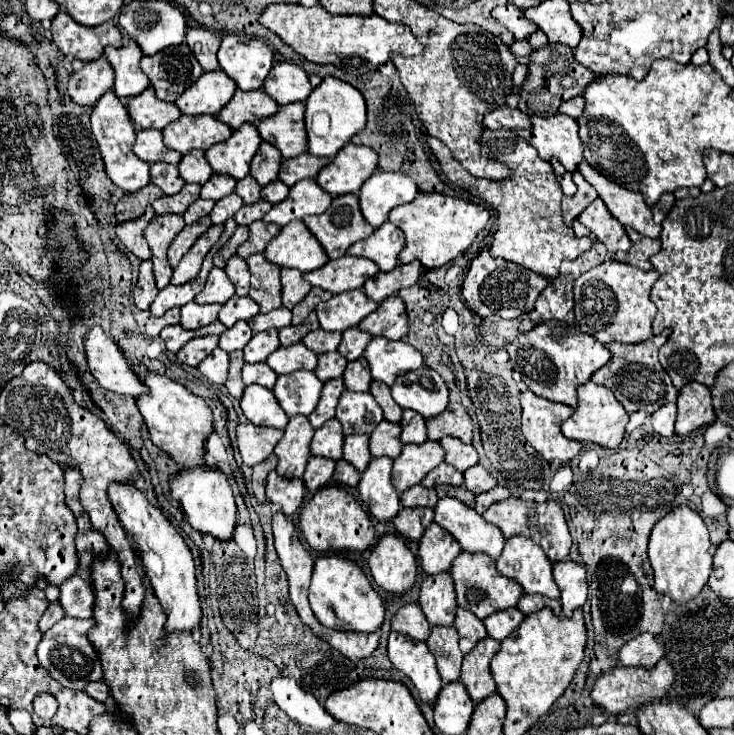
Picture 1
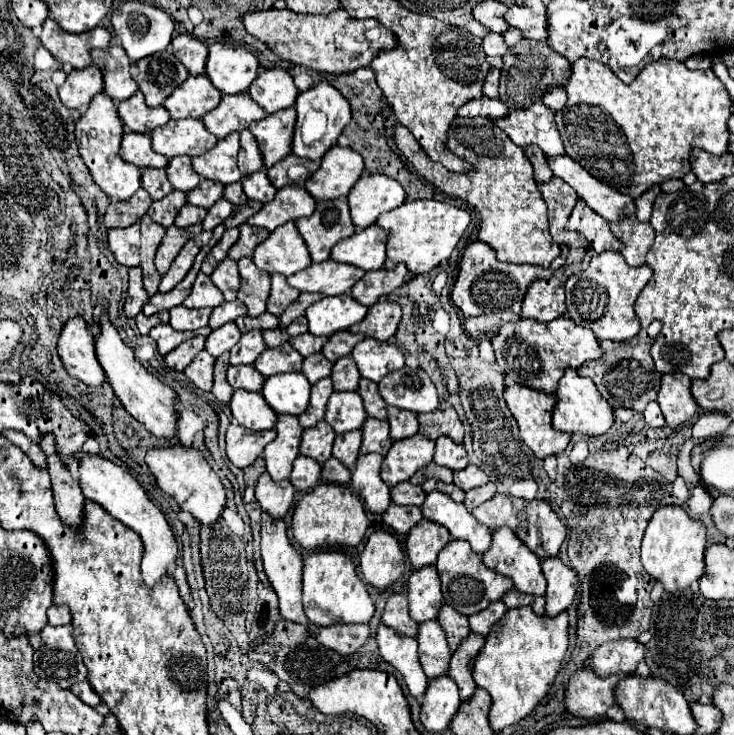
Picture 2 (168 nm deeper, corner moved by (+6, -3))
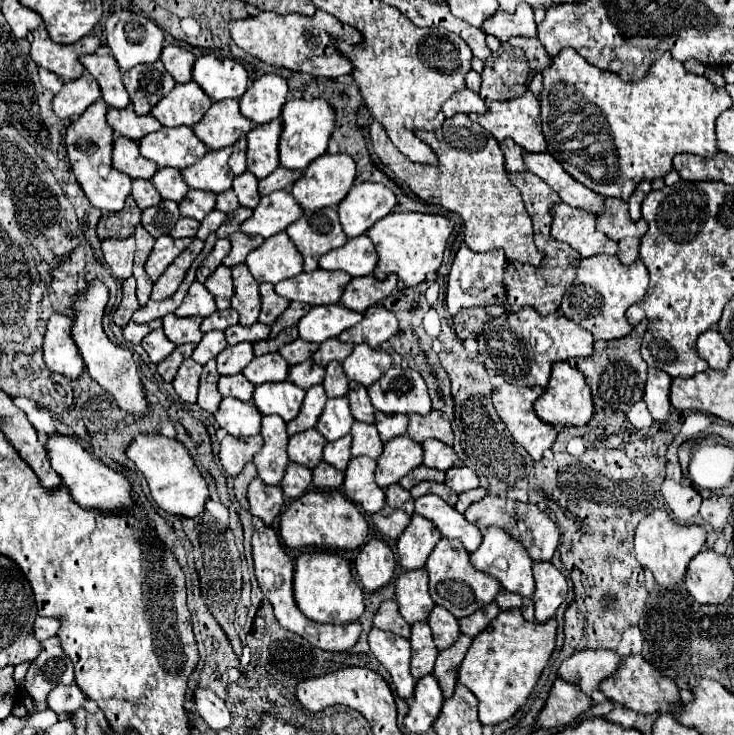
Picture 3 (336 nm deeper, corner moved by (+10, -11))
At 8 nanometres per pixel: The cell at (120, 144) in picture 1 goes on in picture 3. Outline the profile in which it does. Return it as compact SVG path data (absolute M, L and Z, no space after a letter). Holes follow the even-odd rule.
M103 99L89 105L87 111L69 125L65 133L65 147L67 147L67 157L75 173L75 179L81 185L89 203L103 213L115 213L123 209L125 199L131 195L131 177L127 177L125 173L119 173L111 165L113 129L107 125L105 113L107 113L107 105Z

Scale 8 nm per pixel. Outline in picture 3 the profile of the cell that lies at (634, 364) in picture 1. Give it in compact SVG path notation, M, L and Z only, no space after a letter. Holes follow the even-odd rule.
M637 325L629 335L621 339L611 341L595 341L593 353L589 357L575 357L569 359L569 365L581 369L585 375L591 391L593 391L593 403L597 407L609 407L613 411L627 413L633 403L641 401L641 395L645 391L645 379L647 379L647 363L639 355L643 325Z

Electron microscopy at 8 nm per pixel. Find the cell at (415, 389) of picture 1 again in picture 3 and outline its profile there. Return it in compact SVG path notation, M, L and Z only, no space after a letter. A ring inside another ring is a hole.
M401 365L391 367L369 387L371 403L383 413L419 413L427 415L431 411L431 399L423 377L413 369L403 369Z

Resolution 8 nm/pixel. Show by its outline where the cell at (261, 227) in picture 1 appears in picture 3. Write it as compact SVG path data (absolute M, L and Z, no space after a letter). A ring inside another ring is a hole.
M235 231L235 233L229 237L229 241L231 241L231 251L229 251L229 255L223 259L223 265L225 265L225 267L233 267L233 265L237 265L237 263L243 263L245 257L263 243L263 237L261 237L261 235L251 237L251 235L243 235L241 231Z

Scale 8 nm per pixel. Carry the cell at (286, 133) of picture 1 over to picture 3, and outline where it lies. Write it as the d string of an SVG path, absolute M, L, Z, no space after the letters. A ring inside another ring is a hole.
M273 119L249 131L247 171L251 171L257 179L267 177L271 171L279 167L279 135L281 135L281 119Z

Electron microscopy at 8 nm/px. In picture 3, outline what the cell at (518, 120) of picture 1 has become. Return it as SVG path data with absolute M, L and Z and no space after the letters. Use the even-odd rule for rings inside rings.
M463 89L463 91L455 91L443 105L441 111L445 113L445 117L455 115L455 113L479 113L483 115L487 111L487 105L481 101L481 97L471 91L471 89Z

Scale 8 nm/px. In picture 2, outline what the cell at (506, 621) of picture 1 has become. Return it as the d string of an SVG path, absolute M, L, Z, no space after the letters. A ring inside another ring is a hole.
M503 601L491 603L489 609L479 611L477 615L471 615L471 617L469 617L471 631L473 631L473 633L479 633L479 635L483 635L483 637L487 637L487 635L491 633L493 625L505 615L505 611L507 611L507 607L505 607Z

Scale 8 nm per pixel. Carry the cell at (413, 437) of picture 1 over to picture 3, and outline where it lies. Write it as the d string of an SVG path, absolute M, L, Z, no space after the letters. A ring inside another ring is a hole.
M377 411L375 413L375 425L377 425L377 431L379 431L381 441L387 443L389 439L407 433L407 415L403 415L403 413L385 415L385 413Z

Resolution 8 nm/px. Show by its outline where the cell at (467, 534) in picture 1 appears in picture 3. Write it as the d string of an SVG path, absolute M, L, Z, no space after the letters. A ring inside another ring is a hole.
M429 493L425 497L415 499L415 513L433 521L443 537L459 539L469 553L473 553L483 539L481 531L475 525L471 525L459 511L455 511L455 507L447 505L437 495Z

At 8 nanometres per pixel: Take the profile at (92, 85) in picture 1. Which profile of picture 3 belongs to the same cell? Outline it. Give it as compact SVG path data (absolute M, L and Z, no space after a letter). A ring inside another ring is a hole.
M85 71L79 79L67 81L63 85L63 89L53 99L53 111L61 119L77 119L97 99L101 99L101 89L93 75Z

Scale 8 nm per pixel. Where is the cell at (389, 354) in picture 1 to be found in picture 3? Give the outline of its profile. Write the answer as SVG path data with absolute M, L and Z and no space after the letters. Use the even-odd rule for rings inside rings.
M355 345L351 355L343 361L347 379L365 387L373 385L391 367L391 357L383 349L371 349L369 345Z

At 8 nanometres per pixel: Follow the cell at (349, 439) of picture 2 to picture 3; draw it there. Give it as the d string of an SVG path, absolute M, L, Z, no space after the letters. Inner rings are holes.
M345 435L345 437L341 437L339 441L331 441L331 443L325 445L325 449L323 449L323 459L325 459L329 465L337 467L339 471L345 471L349 459L351 459L349 449L351 449L351 435Z

